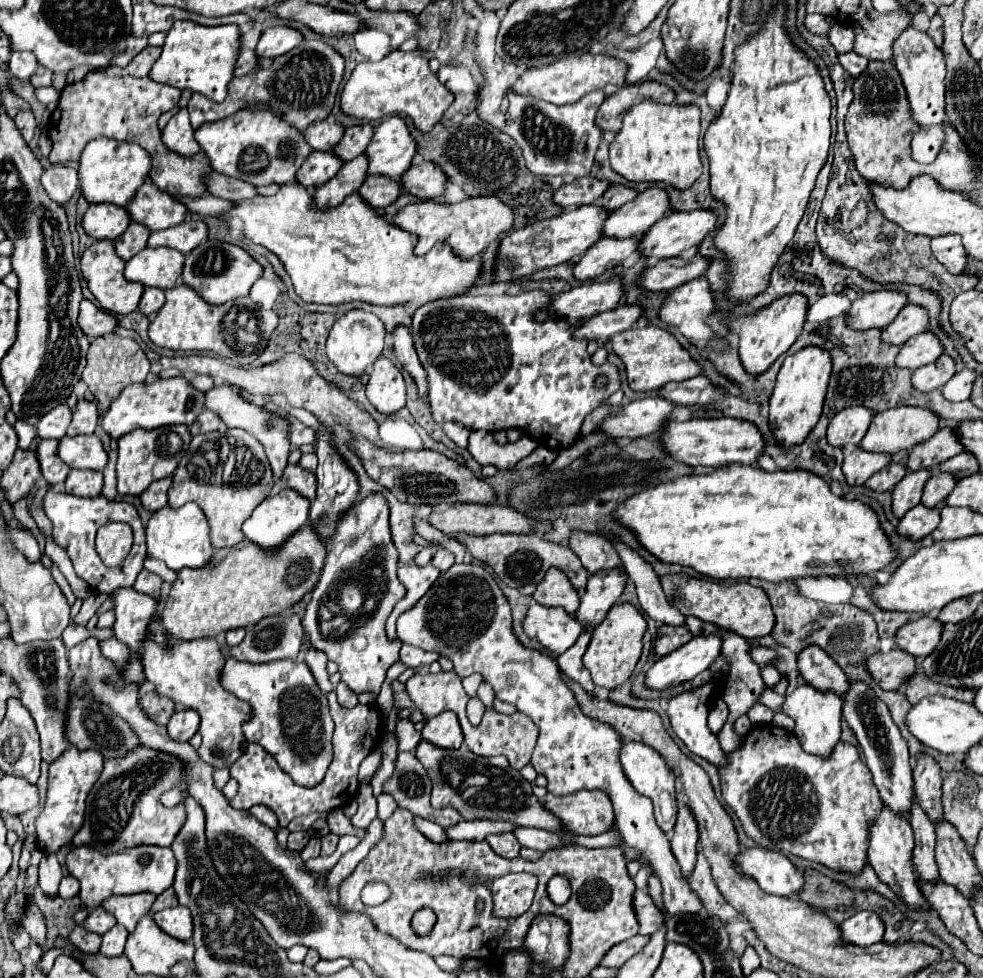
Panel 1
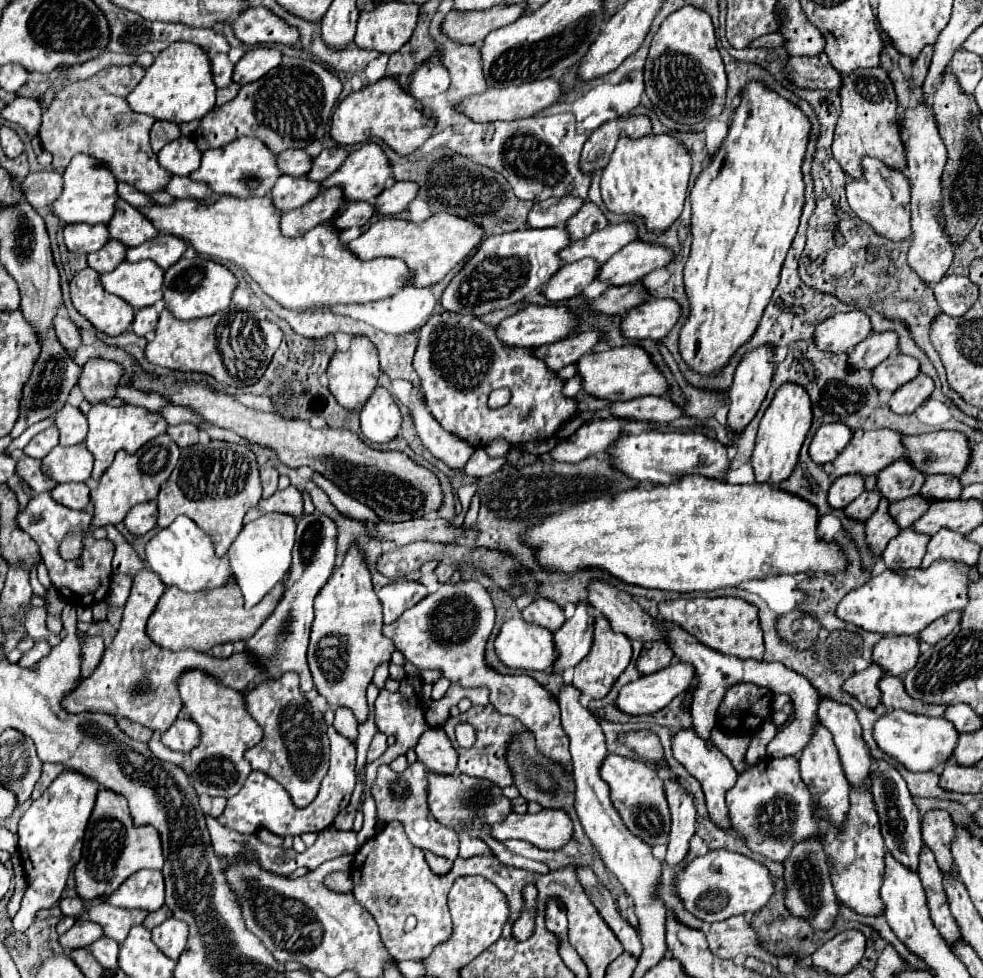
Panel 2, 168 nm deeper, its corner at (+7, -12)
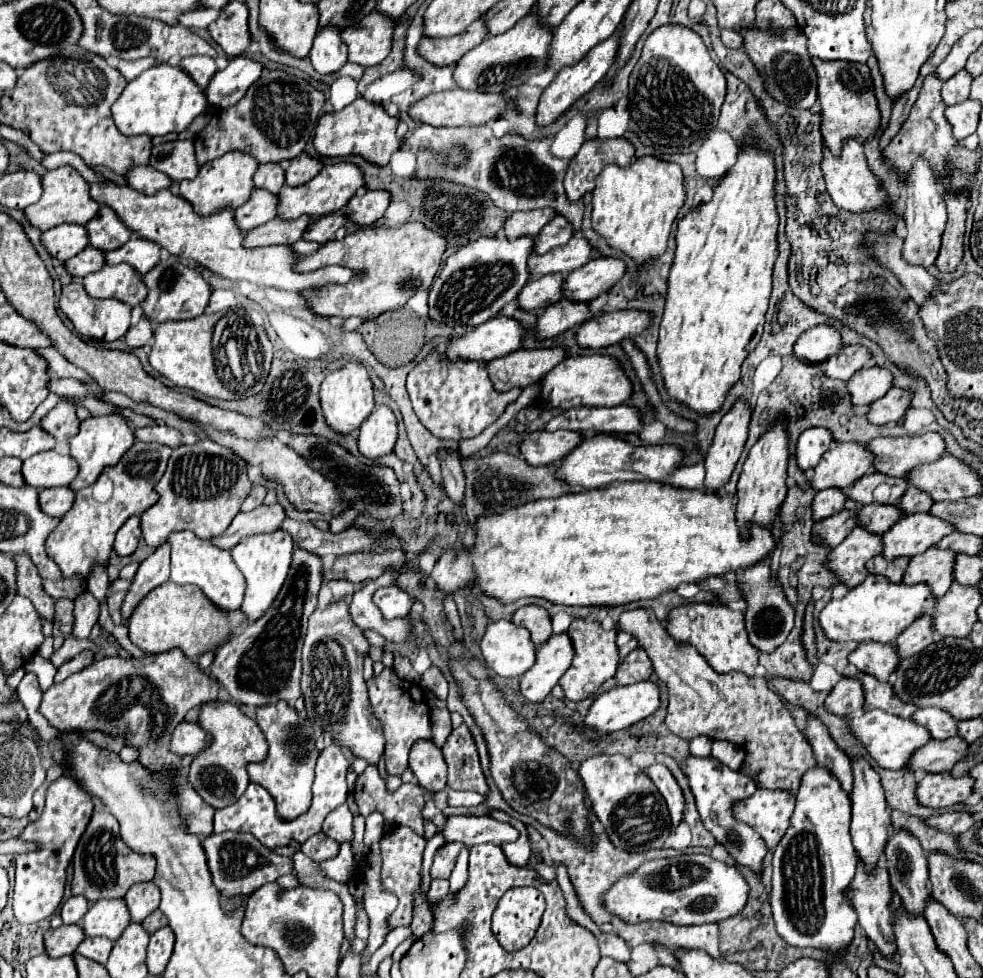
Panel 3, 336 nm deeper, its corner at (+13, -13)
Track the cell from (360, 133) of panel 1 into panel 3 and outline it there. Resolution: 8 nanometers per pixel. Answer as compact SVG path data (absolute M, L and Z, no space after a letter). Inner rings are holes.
M300 154L296 158L290 160L288 168L286 168L286 184L288 186L302 186L306 182L310 182L320 170L322 170L322 162L308 156L308 154Z

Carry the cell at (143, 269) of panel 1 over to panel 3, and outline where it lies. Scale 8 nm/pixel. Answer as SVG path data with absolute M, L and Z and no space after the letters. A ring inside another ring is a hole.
M104 266L102 270L82 278L88 294L92 298L116 298L132 308L140 306L144 300L144 280L132 266Z

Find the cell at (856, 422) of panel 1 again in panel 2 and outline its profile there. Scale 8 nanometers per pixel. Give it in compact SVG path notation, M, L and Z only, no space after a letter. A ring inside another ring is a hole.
M842 423L820 425L810 443L810 457L818 465L826 465L838 457L838 453L848 445L852 429Z

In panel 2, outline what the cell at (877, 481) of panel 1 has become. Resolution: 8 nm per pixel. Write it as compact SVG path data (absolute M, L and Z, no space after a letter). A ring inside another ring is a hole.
M866 491L862 493L860 497L856 497L846 509L844 509L844 515L850 517L850 519L856 519L856 521L866 521L878 507L882 497L878 497L878 493L874 491Z

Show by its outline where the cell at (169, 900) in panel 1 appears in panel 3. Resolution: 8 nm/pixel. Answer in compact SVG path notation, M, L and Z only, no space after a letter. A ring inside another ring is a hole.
M154 910L148 918L144 918L142 920L142 926L144 926L144 930L146 932L154 932L154 930L158 930L158 928L162 928L162 926L166 926L166 918L164 918L164 914L160 912L160 910Z

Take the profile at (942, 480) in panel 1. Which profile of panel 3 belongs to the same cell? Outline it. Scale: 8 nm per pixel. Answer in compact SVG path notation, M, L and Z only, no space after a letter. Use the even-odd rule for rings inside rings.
M868 504L860 510L858 514L858 524L864 526L870 532L876 534L884 534L888 532L900 518L904 516L904 512L900 510L898 504Z

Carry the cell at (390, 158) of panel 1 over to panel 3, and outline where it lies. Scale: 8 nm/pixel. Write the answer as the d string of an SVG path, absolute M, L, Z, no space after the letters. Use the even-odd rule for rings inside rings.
M338 162L338 164L324 166L318 172L318 176L314 176L308 184L302 184L302 186L296 186L296 188L282 186L282 190L278 194L278 198L280 198L278 216L292 220L292 218L298 218L302 214L308 214L312 218L320 218L320 216L338 212L350 202L350 198L362 186L364 186L364 174L362 174L360 166L356 166L354 162Z

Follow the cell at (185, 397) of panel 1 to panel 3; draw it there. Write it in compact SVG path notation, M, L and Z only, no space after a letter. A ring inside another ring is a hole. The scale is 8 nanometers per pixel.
M120 414L92 416L92 418L84 420L80 424L80 432L70 440L70 454L80 464L80 472L74 478L74 482L70 484L70 488L72 490L80 490L80 488L86 488L86 486L94 484L96 478L100 476L100 472L106 466L114 466L132 448L134 442L136 442L134 428L130 428L130 424L126 422L126 418L120 416Z

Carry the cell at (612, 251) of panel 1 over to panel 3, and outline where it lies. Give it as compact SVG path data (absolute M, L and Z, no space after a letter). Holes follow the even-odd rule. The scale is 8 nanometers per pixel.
M548 274L540 280L530 280L518 294L518 304L524 310L538 310L560 300L560 278L564 274Z

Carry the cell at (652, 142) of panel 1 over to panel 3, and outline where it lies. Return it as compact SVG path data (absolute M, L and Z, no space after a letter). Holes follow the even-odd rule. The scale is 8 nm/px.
M640 156L640 158L632 158L632 162L626 168L608 164L598 174L596 188L592 192L592 206L594 206L592 226L602 238L608 240L610 246L626 252L630 258L638 262L646 262L654 256L664 254L668 236L672 230L672 222L678 216L684 204L684 198L686 198L684 176L682 176L682 168L676 162L664 162L664 160L658 160L656 156Z

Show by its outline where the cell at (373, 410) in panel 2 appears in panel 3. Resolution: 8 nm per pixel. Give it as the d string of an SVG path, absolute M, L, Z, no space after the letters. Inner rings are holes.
M382 404L376 406L372 414L360 424L358 448L366 458L378 458L394 450L396 438L396 416L386 404Z

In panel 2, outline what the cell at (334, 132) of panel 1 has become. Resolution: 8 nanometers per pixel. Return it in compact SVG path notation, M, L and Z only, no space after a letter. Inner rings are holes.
M286 149L276 157L276 161L282 175L304 177L310 171L312 157L304 149Z

